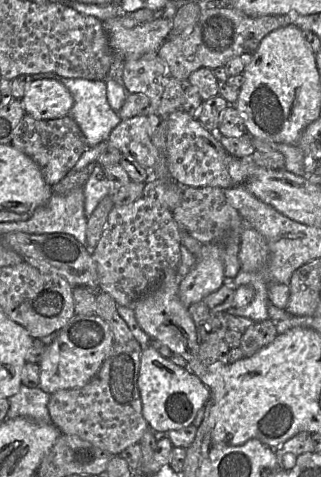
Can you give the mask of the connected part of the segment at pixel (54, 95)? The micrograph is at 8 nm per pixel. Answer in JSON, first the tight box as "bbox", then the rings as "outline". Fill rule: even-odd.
{"bbox":[21,79,74,120],"outline":[[[39,79],[27,84],[21,102],[26,114],[42,120],[67,116],[74,104],[70,91],[54,79]]]}

